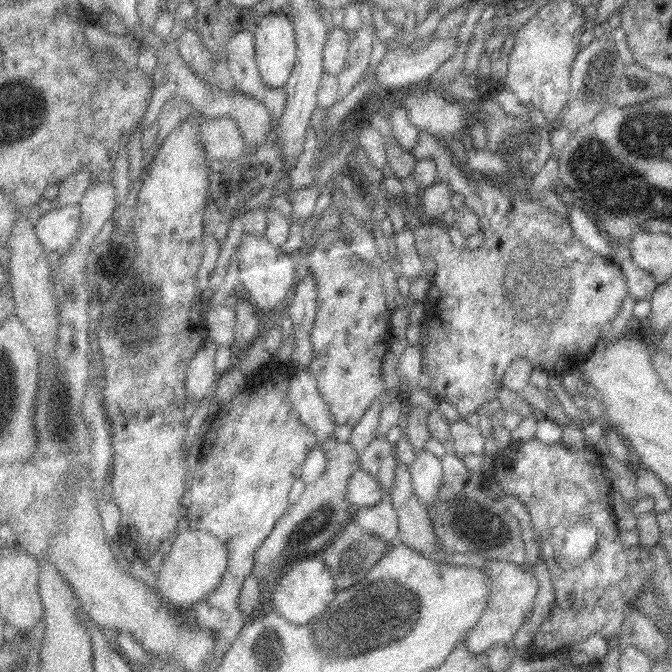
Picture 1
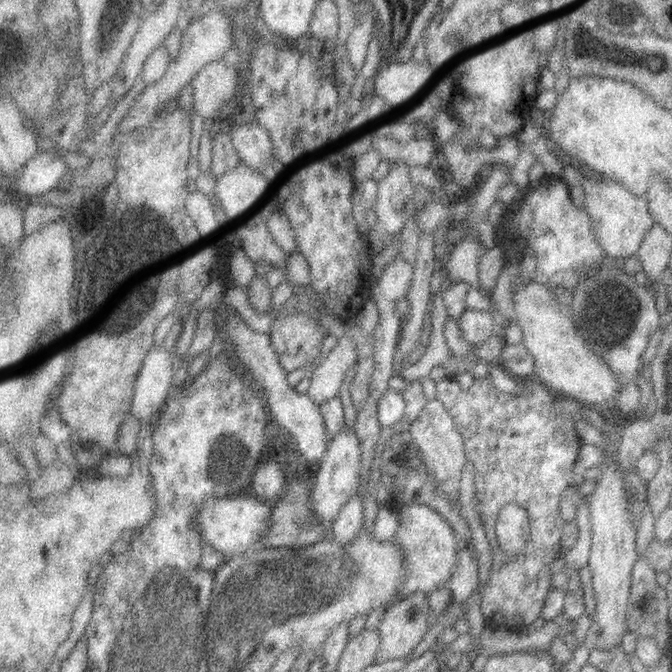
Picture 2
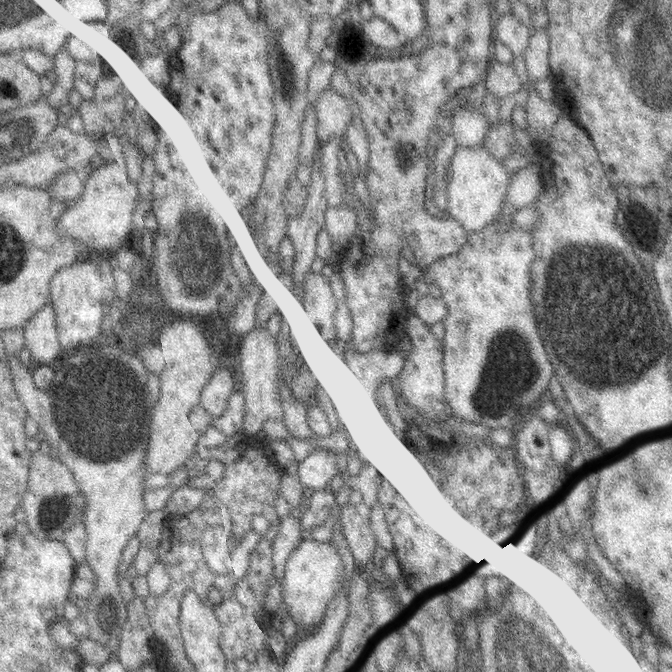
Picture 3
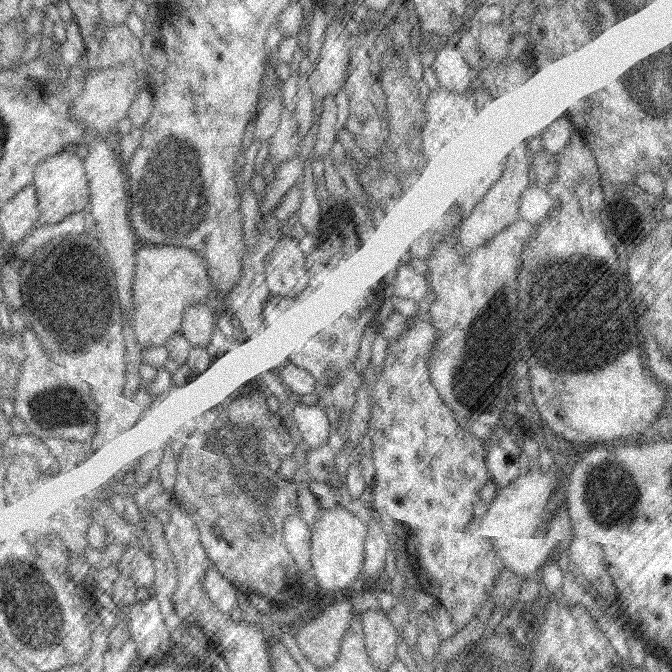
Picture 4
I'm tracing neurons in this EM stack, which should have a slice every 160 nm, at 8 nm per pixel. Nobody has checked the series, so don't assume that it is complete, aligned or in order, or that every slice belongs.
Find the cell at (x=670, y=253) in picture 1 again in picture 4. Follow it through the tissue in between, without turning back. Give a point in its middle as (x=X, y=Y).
(x=61, y=187)

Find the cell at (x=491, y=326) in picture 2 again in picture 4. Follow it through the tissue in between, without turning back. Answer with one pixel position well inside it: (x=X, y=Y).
(x=198, y=322)

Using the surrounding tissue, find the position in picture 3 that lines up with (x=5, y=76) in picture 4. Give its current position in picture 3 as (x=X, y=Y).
(x=14, y=167)

